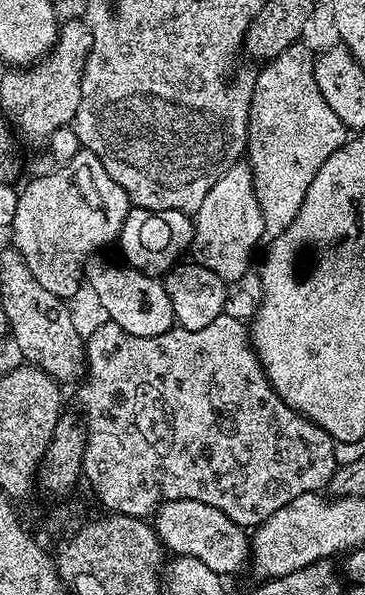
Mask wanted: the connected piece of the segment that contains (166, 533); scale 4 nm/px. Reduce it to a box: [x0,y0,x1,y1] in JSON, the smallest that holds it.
[152,500,250,577]

